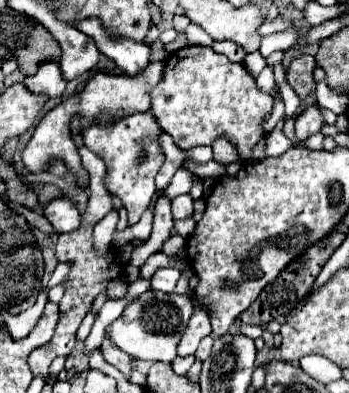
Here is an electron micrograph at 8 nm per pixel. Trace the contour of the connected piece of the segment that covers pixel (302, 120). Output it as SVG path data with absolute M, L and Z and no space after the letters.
M307 105L307 107L295 117L295 135L297 135L297 139L303 141L303 139L307 139L309 135L317 133L317 131L321 129L321 125L323 125L323 119L321 119L317 107L315 107L315 105Z

